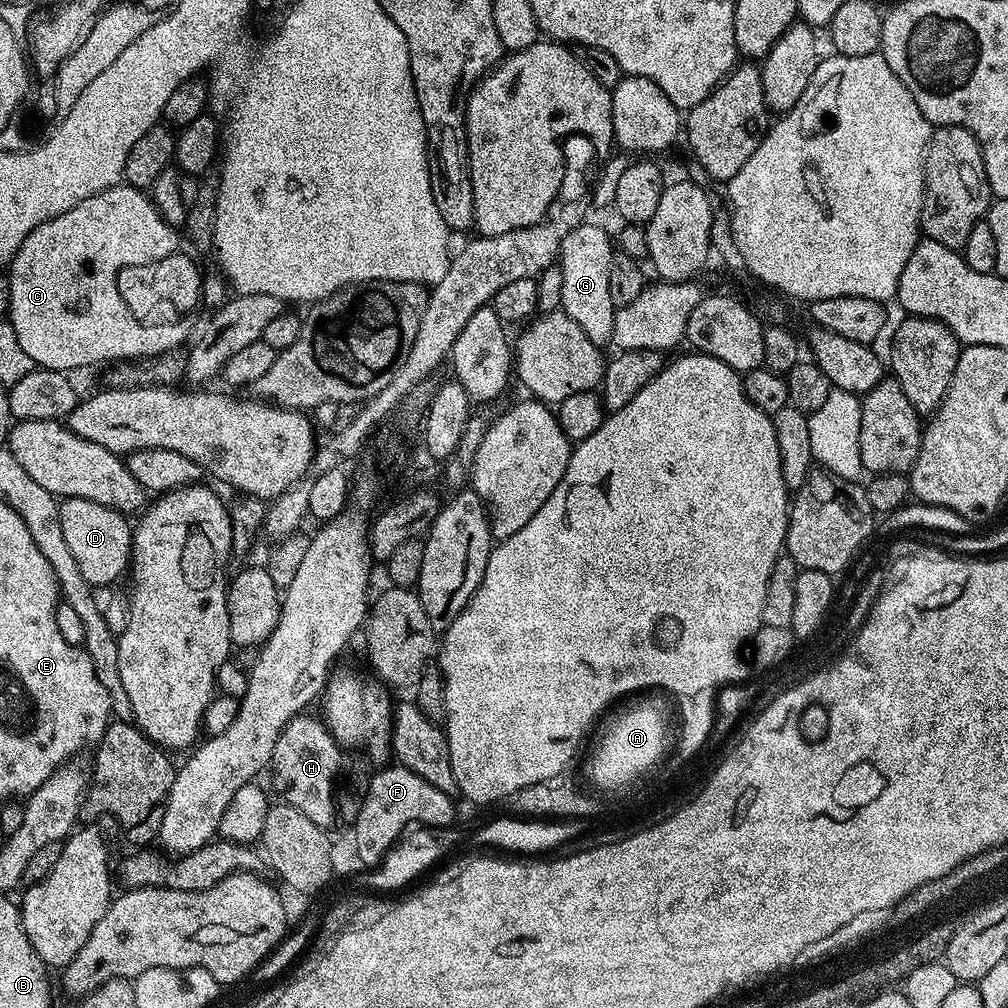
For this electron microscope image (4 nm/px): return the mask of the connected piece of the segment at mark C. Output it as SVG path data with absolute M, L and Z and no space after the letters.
M123 182L114 185L110 190L102 190L102 194L94 194L94 198L86 198L82 202L78 202L78 206L74 206L54 218L50 218L50 222L42 222L42 226L35 228L26 238L26 242L22 242L22 246L16 251L16 257L13 258L6 272L10 286L7 315L10 317L14 333L18 336L19 345L33 359L34 364L42 368L49 368L55 372L72 374L75 368L92 368L95 364L104 366L109 362L140 360L144 356L156 356L172 349L179 349L184 344L182 343L184 340L183 323L143 324L142 321L136 320L134 314L130 314L126 302L122 302L122 294L118 290L118 282L116 281L116 275L123 268L142 266L146 262L154 262L158 258L166 258L171 252L177 251L176 236L178 236L177 229L164 221L162 214L154 206L151 195L147 191L134 188L131 184Z

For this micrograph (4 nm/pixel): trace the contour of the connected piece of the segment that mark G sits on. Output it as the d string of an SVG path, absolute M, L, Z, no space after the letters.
M583 222L570 230L561 244L558 266L562 270L562 302L560 308L578 326L590 342L601 346L612 344L616 307L610 300L609 279L614 257L614 240L604 228Z

